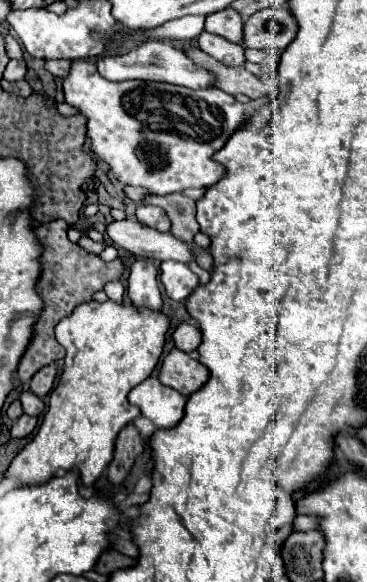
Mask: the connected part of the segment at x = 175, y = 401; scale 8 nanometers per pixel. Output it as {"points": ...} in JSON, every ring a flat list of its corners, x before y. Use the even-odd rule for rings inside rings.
{"points":[[154,376,146,378,136,388,132,388,128,398,160,430,176,426,184,416,186,398,180,392,162,386,160,380]]}

